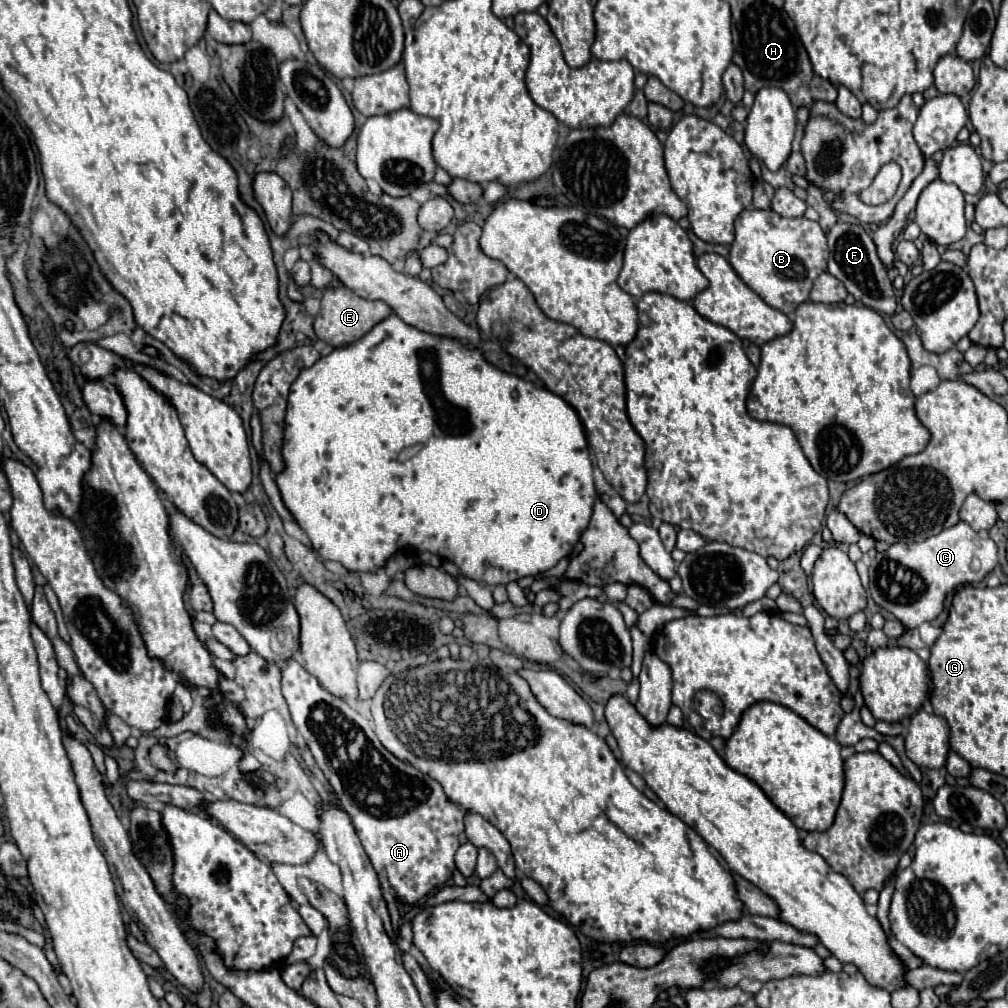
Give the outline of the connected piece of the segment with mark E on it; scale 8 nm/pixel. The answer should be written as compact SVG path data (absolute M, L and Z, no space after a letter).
M337 286L337 288L325 288L321 296L321 310L315 316L315 334L319 340L329 342L331 346L345 346L361 336L365 336L377 322L387 318L391 314L391 308L381 302L381 300L365 300L357 296L353 290L347 286Z

